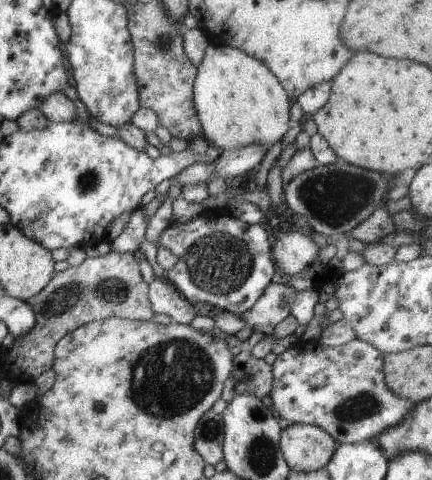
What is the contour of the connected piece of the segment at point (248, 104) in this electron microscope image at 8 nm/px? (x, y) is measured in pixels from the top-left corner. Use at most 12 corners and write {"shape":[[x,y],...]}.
{"shape":[[209,43],[193,87],[203,137],[266,151],[291,98],[264,63]]}

